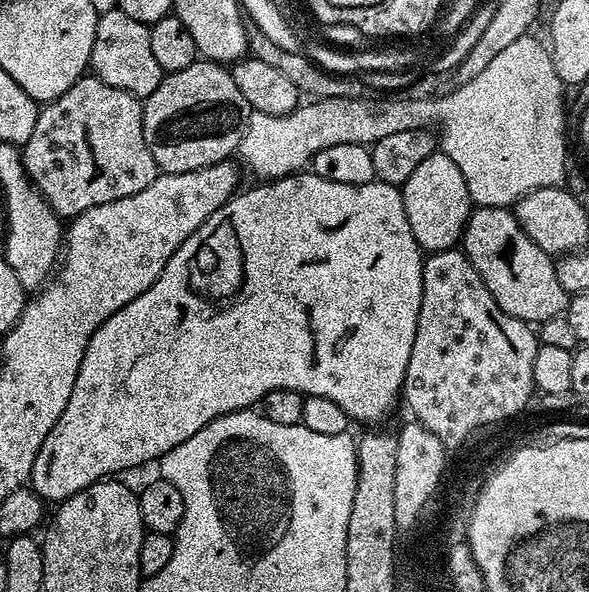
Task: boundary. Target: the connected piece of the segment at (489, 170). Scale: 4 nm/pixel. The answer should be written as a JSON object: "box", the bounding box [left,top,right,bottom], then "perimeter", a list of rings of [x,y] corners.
{"box":[237,34,569,209],"perimeter":[[[528,34],[505,46],[505,50],[501,50],[501,54],[497,54],[497,58],[493,58],[493,62],[489,62],[489,66],[485,66],[473,82],[465,82],[465,86],[448,91],[443,94],[447,96],[439,96],[436,100],[383,100],[378,104],[374,98],[358,100],[338,96],[300,103],[289,114],[280,116],[252,112],[237,156],[246,171],[248,168],[253,175],[259,176],[255,178],[270,182],[306,169],[315,155],[325,150],[325,146],[337,146],[341,142],[370,146],[401,130],[426,128],[437,133],[438,147],[446,156],[453,158],[457,170],[465,174],[465,186],[469,186],[472,205],[510,209],[525,194],[538,188],[560,187],[568,177],[569,129],[563,91],[565,85],[553,66],[548,45],[544,41],[542,44],[535,34]]]}

